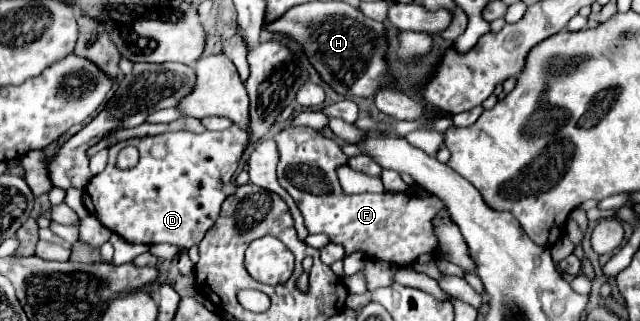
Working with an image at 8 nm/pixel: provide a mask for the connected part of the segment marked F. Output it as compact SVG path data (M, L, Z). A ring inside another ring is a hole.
M286 127L274 137L280 153L278 179L280 185L296 201L304 223L310 233L324 233L332 243L346 249L346 255L362 251L372 259L382 259L394 265L410 265L422 253L432 253L436 237L432 231L434 215L444 207L440 199L420 199L412 193L362 193L346 197L340 189L336 167L346 163L348 157L342 153L334 139L320 135L312 127Z

